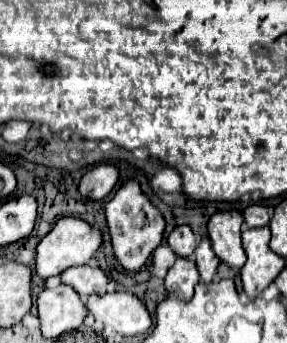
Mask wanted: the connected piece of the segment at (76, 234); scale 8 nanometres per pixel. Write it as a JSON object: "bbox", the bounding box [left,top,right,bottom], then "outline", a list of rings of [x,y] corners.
{"bbox":[35,218,103,278],"outline":[[[59,218],[57,224],[53,226],[53,230],[41,240],[41,244],[37,246],[37,260],[35,260],[35,270],[41,278],[49,278],[49,276],[57,276],[63,270],[71,268],[71,266],[79,266],[79,264],[87,264],[95,252],[101,248],[103,244],[103,234],[99,230],[95,230],[91,224],[87,224],[81,218]]]}

